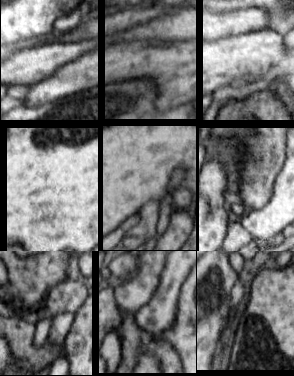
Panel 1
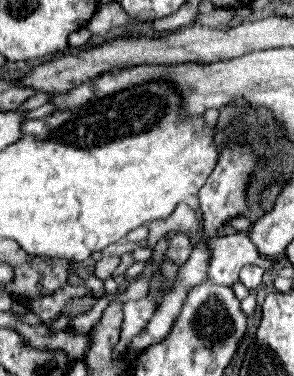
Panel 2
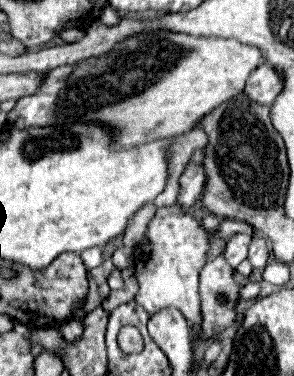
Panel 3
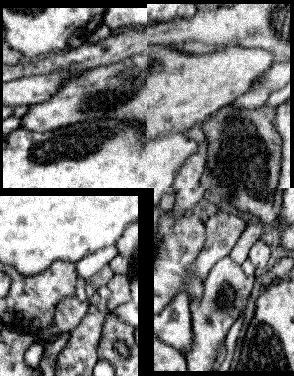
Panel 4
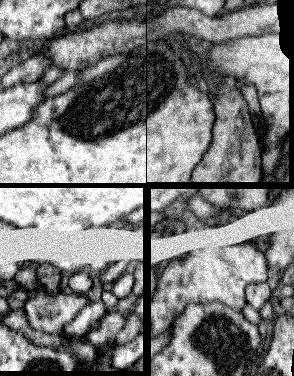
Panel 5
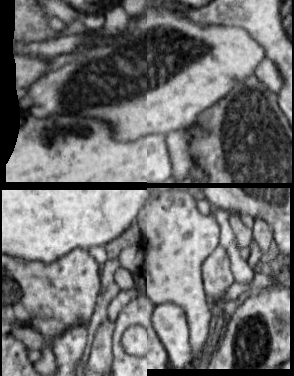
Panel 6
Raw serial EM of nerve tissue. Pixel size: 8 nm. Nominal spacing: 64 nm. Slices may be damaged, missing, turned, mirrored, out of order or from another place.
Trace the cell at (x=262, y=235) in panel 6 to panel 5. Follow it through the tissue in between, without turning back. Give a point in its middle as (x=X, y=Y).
(x=258, y=296)

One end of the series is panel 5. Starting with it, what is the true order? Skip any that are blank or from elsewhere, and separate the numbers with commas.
5, 2, 1, 4, 3, 6

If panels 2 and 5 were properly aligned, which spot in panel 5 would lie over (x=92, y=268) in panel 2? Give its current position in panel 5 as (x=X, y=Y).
(x=91, y=277)

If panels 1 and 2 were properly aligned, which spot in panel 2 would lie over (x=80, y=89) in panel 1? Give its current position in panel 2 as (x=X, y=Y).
(x=93, y=103)

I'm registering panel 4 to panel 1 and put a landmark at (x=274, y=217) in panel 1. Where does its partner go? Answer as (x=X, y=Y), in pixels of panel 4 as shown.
(x=283, y=223)

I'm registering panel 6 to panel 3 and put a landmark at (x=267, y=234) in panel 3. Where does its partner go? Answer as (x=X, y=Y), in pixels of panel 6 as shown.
(x=270, y=227)

